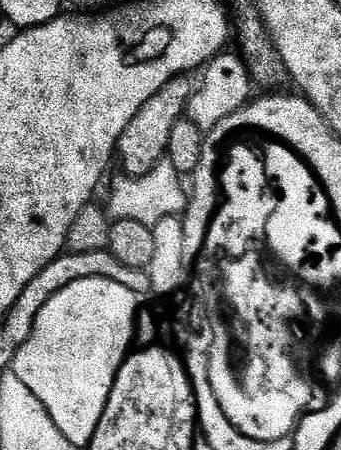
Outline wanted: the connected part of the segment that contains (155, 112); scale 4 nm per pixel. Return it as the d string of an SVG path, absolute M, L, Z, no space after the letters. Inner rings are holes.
M180 77L171 79L141 109L137 112L137 117L129 121L129 126L125 128L125 133L121 133L117 148L117 163L123 166L122 170L128 175L144 175L155 168L158 163L164 162L167 150L169 149L169 137L173 133L173 125L184 118L188 110L193 94L193 83L190 78Z

